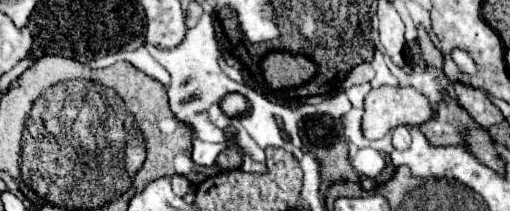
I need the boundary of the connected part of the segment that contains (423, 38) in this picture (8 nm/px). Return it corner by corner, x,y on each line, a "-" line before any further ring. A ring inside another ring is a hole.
423,25
417,27
419,29
419,45
423,51
423,59
427,61
428,68
442,68
443,67
443,53
433,45
427,29

